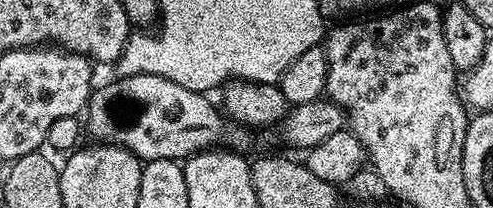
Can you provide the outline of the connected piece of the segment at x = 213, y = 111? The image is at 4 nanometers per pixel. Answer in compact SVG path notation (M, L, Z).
M151 73L113 80L91 92L90 104L84 110L85 132L91 133L95 142L127 149L143 163L156 159L181 162L191 153L223 144L223 114L207 94L193 93L172 79Z

